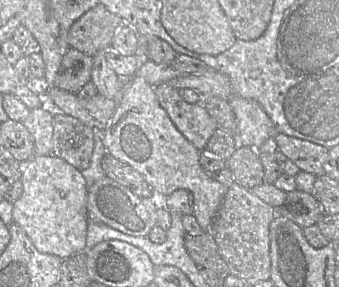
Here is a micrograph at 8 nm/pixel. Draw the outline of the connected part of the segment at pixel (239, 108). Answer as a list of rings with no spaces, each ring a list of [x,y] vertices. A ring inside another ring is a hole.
[[[234,94],[229,102],[236,117],[234,134],[239,145],[259,149],[274,138],[276,126],[258,102]]]

